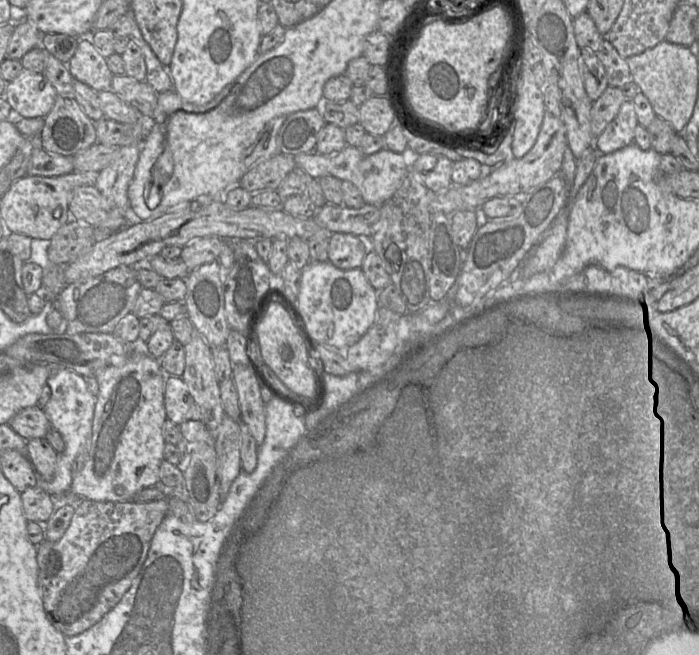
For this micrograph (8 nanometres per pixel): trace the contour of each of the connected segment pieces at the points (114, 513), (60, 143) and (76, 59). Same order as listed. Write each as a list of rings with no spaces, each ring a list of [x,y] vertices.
[[[168,497],[151,502],[81,500],[62,538],[37,545],[38,588],[51,624],[72,637],[110,612],[139,574],[152,538],[168,514]]]
[[[57,96],[51,111],[44,117],[40,133],[41,147],[50,153],[72,157],[97,143],[96,129],[91,120],[74,99]]]
[[[91,33],[80,35],[76,51],[66,63],[74,79],[91,87],[96,92],[110,91],[113,74],[105,58],[91,42]]]

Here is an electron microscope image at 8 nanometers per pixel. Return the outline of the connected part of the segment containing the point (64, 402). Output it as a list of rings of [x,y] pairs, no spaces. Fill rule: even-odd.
[[[60,368],[53,371],[46,384],[50,387],[51,397],[43,407],[43,411],[51,427],[60,433],[65,443],[65,449],[63,452],[58,453],[53,479],[46,481],[38,476],[36,487],[43,489],[53,497],[63,497],[69,493],[71,488],[73,464],[85,445],[91,443],[96,396],[88,390],[85,379],[70,369]]]

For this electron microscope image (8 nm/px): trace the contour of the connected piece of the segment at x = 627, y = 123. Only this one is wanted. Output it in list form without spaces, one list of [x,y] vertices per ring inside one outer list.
[[[626,99],[616,117],[594,140],[599,154],[608,154],[634,143],[635,129],[639,125],[632,99]]]

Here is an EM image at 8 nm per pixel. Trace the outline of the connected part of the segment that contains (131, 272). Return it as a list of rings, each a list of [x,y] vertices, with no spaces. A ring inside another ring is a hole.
[[[122,265],[96,277],[67,284],[53,301],[53,307],[67,320],[65,333],[69,335],[112,334],[118,322],[132,312],[141,290],[142,286],[137,280],[136,268]]]

